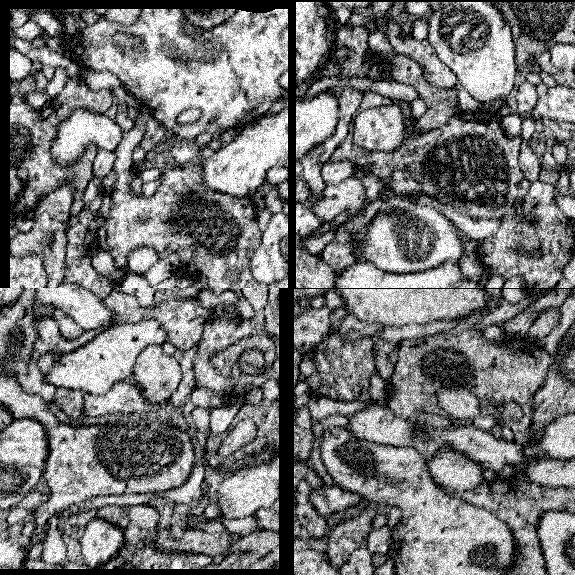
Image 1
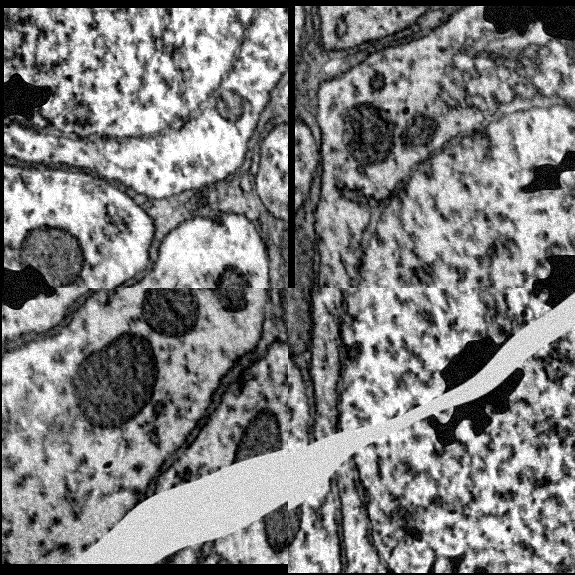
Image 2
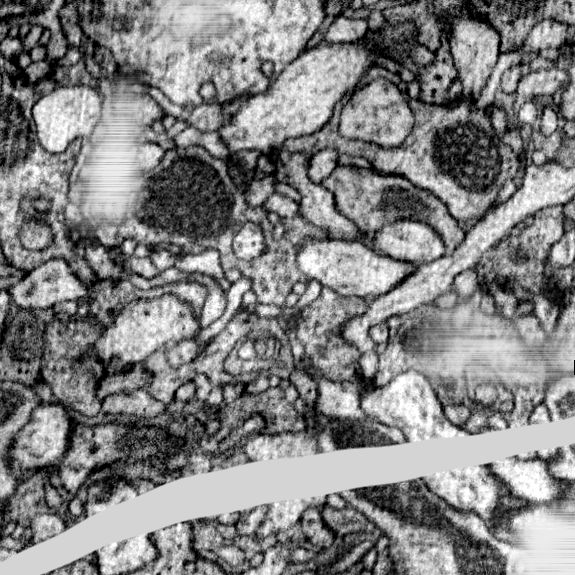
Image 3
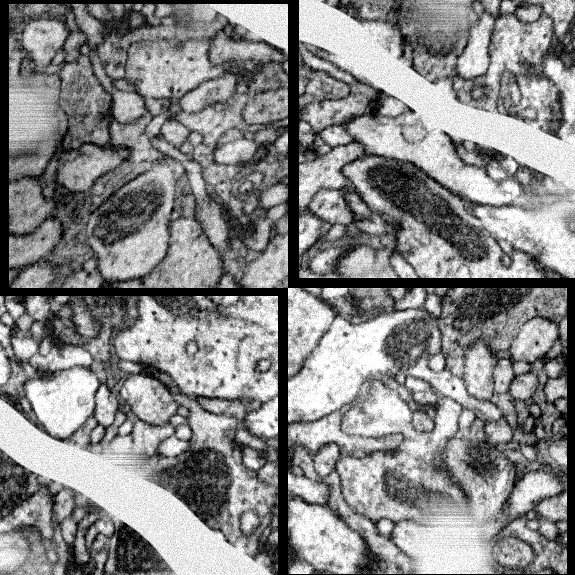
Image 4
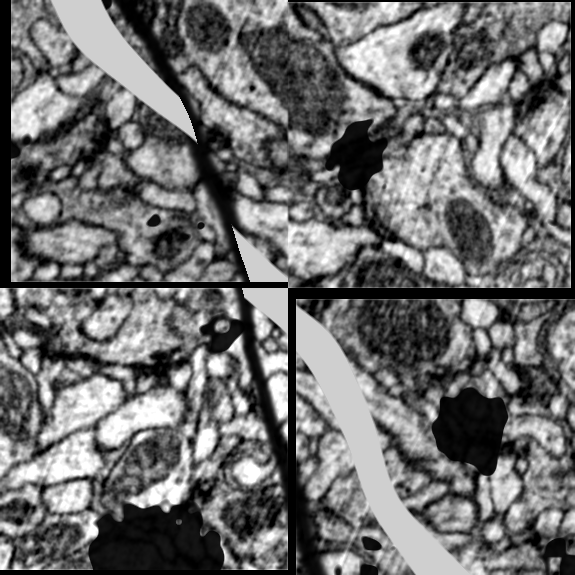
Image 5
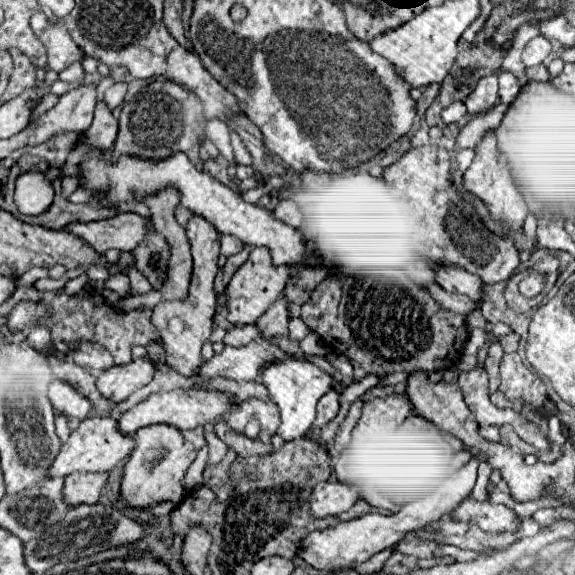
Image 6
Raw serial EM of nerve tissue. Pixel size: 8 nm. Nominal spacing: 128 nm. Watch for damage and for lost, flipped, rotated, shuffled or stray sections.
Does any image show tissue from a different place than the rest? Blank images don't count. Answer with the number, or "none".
2

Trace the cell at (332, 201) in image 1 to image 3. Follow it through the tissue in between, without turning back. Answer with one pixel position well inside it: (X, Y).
(370, 200)

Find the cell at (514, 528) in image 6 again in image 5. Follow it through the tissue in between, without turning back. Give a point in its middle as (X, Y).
(453, 516)

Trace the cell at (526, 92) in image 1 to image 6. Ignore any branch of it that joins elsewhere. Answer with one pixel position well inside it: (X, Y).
(486, 95)

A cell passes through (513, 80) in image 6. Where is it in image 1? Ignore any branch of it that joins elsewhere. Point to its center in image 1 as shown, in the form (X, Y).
(561, 103)

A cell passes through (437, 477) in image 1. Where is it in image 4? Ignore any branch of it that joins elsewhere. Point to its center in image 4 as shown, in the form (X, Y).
(420, 138)

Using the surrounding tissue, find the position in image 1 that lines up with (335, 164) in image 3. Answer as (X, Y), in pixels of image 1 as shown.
(347, 179)

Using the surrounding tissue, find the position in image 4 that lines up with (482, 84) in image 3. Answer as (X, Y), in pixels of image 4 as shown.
(482, 385)

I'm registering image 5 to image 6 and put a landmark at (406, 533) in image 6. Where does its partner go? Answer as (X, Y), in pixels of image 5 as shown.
(379, 561)

